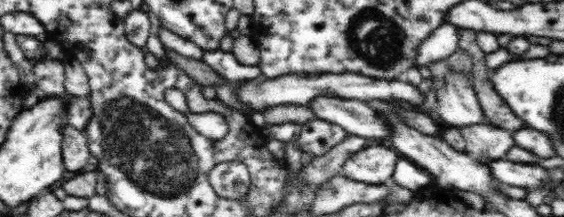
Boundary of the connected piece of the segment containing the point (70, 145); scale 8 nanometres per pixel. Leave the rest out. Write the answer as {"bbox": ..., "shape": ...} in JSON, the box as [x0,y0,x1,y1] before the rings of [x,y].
{"bbox":[62,124,91,172],"shape":[[[69,124],[63,125],[62,156],[65,169],[68,172],[83,169],[91,157],[87,136]]]}

